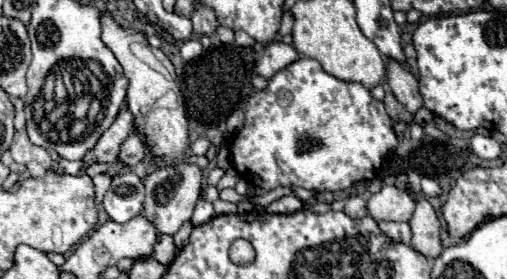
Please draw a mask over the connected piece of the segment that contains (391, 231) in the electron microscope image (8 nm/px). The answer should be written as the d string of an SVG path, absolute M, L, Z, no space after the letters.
M380 222L378 226L380 226L380 230L384 232L384 236L388 236L390 240L410 244L410 236L412 236L412 234L410 234L408 222Z

